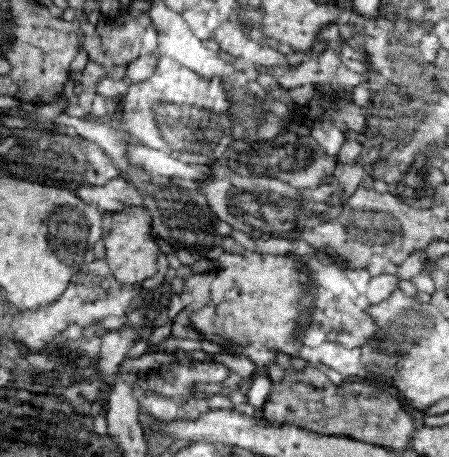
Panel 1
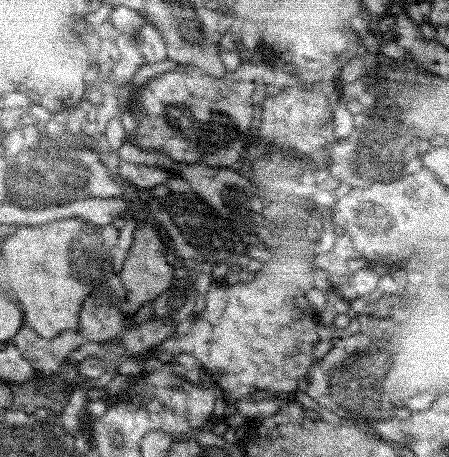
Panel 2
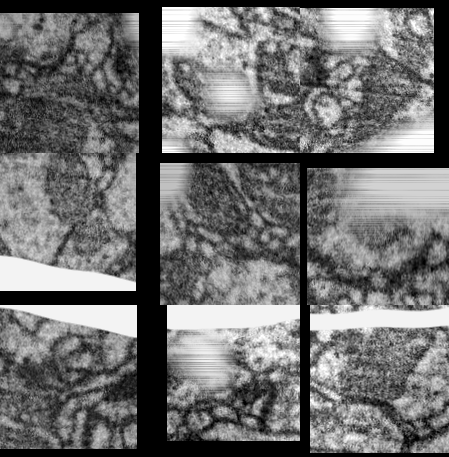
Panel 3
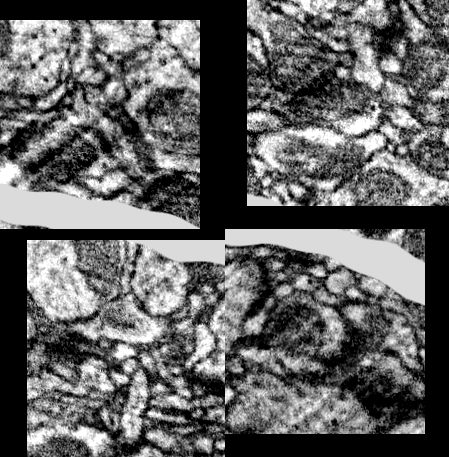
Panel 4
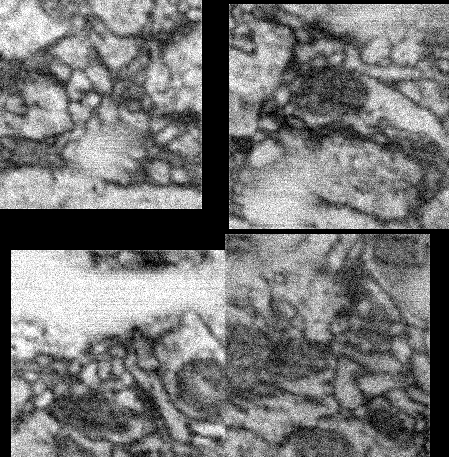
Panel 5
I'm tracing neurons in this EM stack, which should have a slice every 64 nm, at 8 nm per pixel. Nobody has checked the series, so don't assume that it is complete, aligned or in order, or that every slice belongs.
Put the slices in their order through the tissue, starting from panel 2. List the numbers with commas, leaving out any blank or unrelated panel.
2, 3, 1, 4, 5

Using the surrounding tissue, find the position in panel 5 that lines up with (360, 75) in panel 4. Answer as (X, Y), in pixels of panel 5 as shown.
(313, 336)

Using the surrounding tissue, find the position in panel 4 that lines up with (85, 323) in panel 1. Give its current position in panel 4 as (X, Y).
(115, 348)

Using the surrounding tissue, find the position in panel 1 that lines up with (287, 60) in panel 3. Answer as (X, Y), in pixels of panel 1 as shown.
(262, 93)

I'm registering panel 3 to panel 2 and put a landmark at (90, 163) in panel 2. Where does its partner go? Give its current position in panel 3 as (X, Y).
(76, 120)

